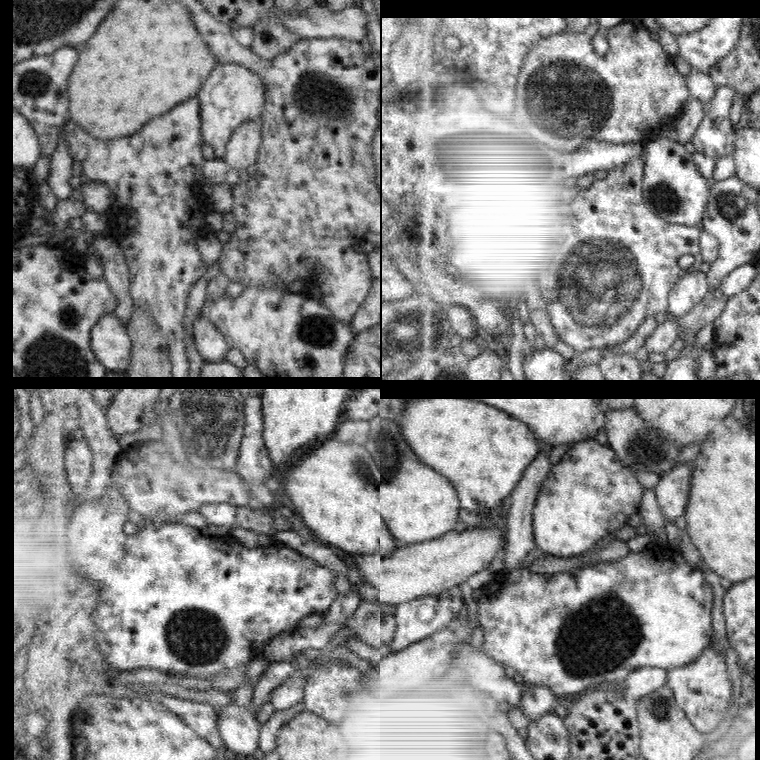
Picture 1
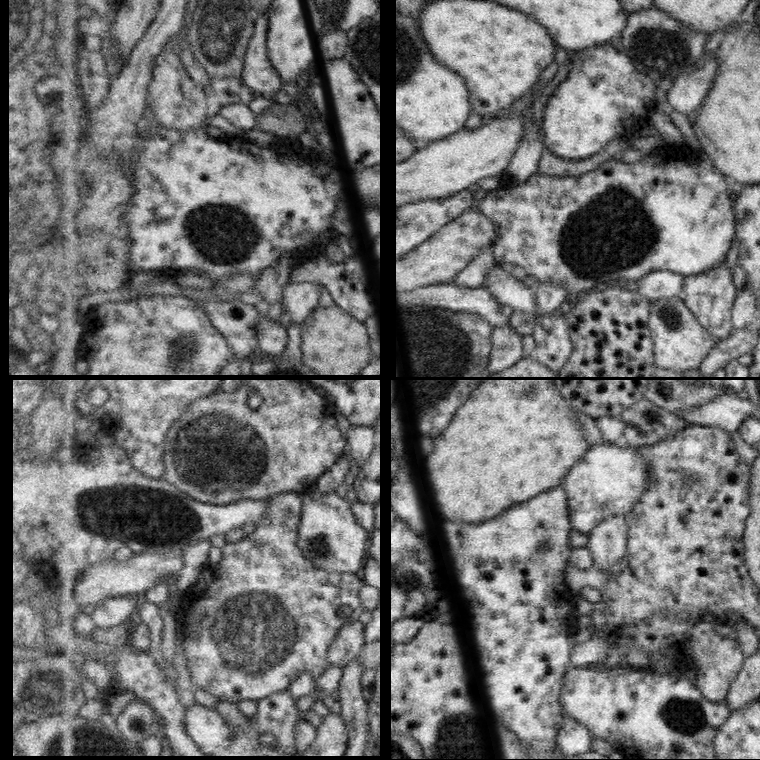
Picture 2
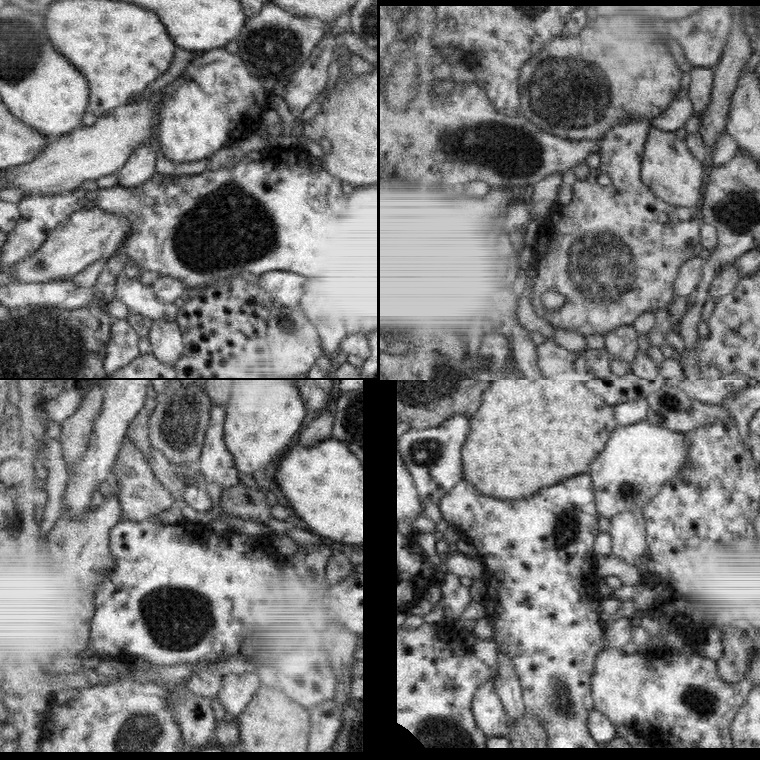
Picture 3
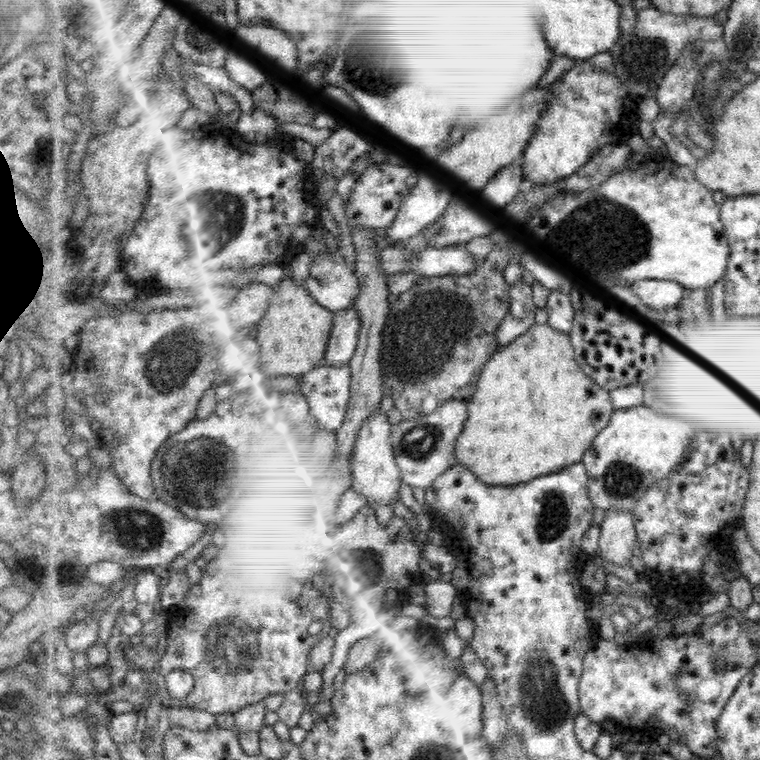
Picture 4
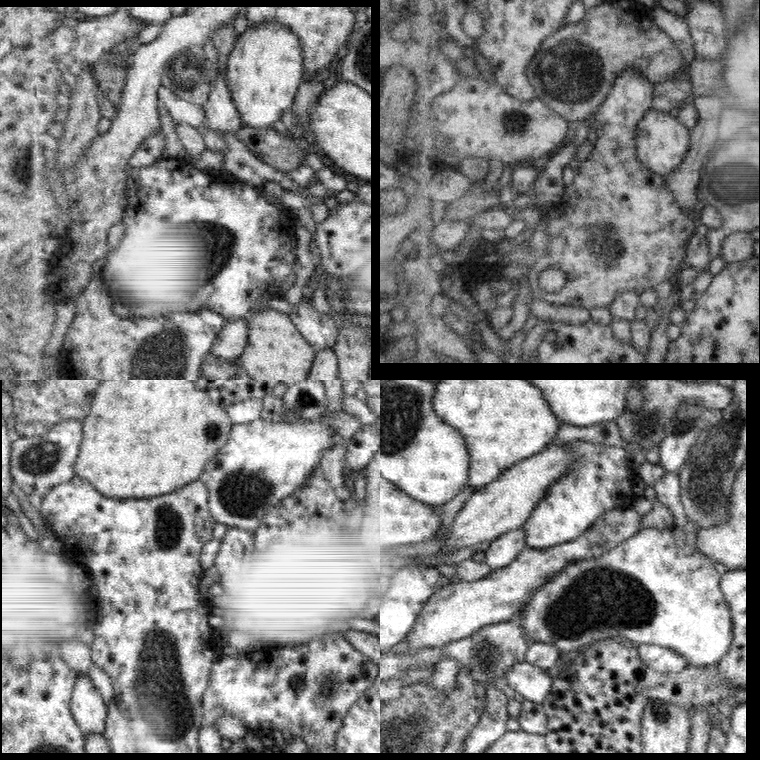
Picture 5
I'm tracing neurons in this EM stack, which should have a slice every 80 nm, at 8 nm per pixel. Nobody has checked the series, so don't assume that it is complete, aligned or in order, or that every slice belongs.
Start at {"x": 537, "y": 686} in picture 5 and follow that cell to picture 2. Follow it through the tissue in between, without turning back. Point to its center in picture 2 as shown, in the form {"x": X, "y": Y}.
{"x": 513, "y": 293}

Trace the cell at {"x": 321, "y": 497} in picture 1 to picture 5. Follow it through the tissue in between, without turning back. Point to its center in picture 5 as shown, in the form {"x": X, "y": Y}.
{"x": 366, "y": 140}

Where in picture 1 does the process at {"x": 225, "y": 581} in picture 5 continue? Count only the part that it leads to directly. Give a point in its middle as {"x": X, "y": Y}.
{"x": 243, "y": 150}

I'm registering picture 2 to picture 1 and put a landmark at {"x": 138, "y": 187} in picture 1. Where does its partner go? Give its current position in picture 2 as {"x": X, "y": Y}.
{"x": 491, "y": 576}

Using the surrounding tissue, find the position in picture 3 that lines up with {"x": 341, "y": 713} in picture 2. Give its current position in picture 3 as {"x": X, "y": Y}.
{"x": 681, "y": 350}

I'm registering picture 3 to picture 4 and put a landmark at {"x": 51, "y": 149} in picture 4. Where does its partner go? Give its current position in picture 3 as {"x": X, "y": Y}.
{"x": 23, "y": 522}

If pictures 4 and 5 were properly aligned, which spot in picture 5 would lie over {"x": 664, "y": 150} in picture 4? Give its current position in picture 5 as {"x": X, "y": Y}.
{"x": 665, "y": 516}

